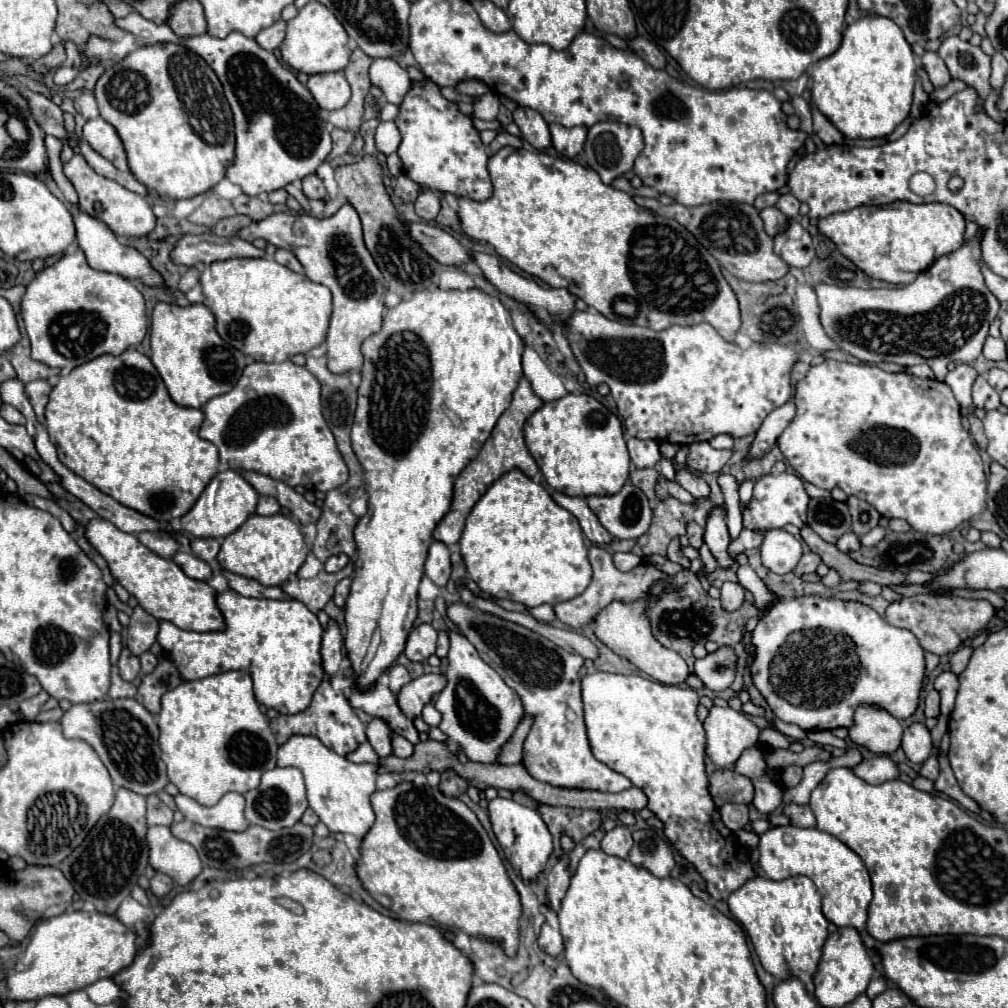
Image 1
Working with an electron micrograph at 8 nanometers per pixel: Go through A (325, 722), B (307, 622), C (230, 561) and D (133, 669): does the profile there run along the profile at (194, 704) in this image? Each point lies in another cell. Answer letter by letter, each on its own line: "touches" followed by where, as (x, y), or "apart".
A: touches (273, 732)
B: touches (228, 671)
C: apart
D: apart

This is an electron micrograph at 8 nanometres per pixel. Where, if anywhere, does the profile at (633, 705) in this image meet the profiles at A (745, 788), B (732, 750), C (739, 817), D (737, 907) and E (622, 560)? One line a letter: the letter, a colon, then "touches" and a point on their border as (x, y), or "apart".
A: touches (708, 794)
B: touches (705, 738)
C: touches (723, 822)
D: touches (740, 885)
E: apart

